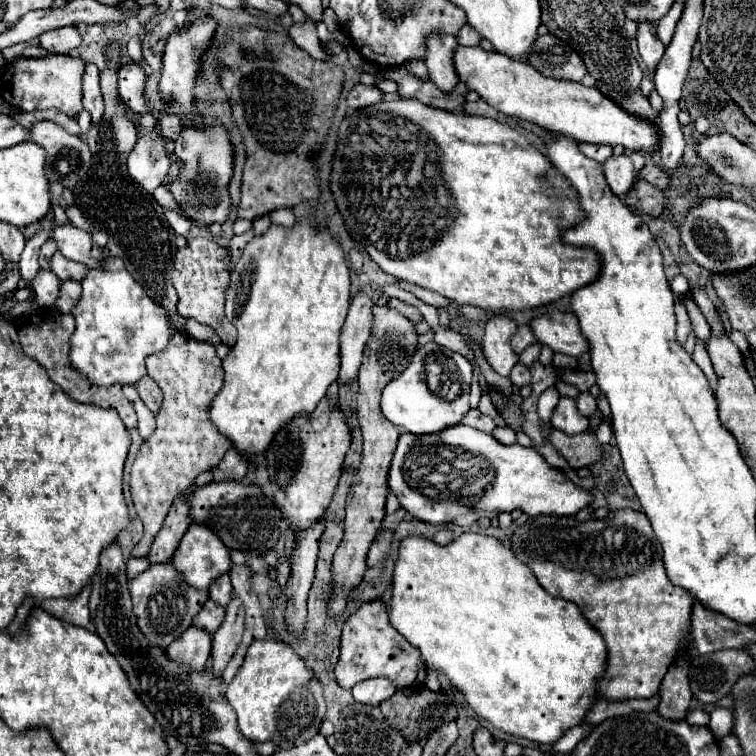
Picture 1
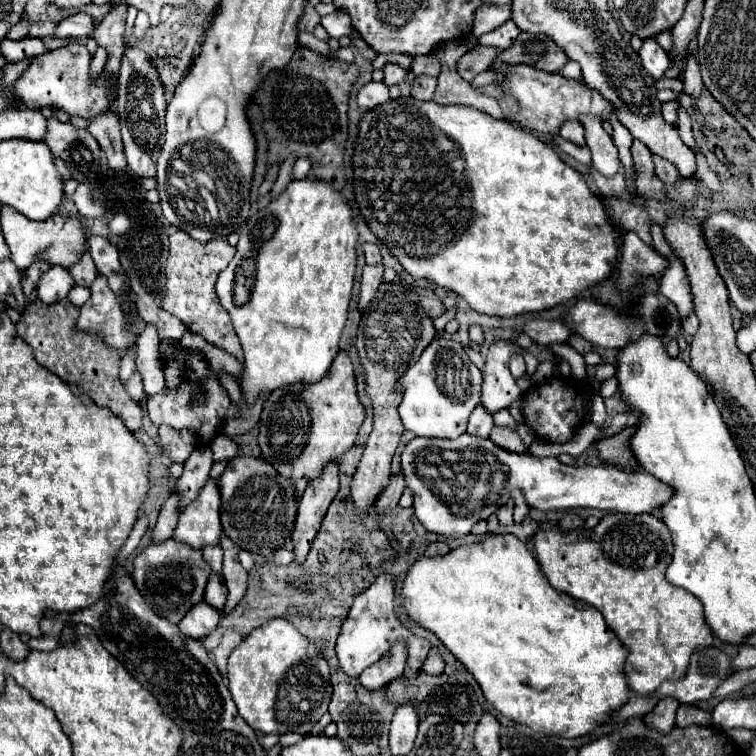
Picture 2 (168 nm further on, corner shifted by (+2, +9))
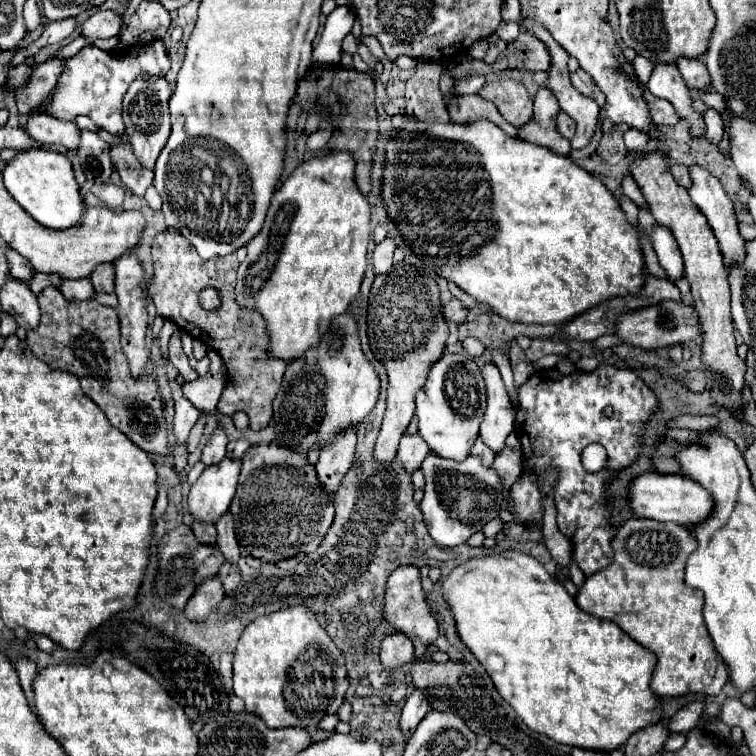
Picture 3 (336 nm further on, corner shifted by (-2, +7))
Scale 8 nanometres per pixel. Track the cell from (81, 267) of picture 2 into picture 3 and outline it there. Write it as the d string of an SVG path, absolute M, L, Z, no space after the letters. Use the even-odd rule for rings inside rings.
M99 264L89 276L95 292L107 292L107 294L113 292L113 286L115 286L113 278L115 278L113 264Z

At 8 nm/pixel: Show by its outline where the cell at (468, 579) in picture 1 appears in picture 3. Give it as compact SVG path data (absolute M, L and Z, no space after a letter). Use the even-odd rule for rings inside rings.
M503 550L471 558L449 572L441 582L441 594L455 618L461 642L487 670L501 698L533 732L545 734L559 744L615 750L635 730L661 720L659 698L649 688L655 656L619 630L615 622L599 620L581 610L533 556Z

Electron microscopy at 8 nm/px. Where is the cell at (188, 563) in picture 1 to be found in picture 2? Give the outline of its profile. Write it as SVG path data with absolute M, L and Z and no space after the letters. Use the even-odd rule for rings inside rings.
M209 478L199 496L181 510L179 524L173 538L185 542L197 550L207 544L219 544L221 520L219 520L219 486L215 478Z

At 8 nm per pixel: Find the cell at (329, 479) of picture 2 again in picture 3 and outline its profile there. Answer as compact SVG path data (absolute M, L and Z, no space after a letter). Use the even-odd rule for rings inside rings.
M355 430L347 432L347 436L339 436L331 448L323 448L319 454L319 462L315 464L317 482L327 496L335 496L341 486L343 476L351 468L355 452Z

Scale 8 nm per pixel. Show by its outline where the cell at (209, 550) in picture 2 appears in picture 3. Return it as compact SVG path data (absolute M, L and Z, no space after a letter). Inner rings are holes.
M195 524L195 528L191 528L197 536L197 540L201 544L211 544L211 546L217 546L217 530L215 526L209 526L209 524Z

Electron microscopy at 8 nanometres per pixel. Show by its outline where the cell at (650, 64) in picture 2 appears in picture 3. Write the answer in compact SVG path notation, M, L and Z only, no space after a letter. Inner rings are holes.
M655 64L647 90L657 98L669 100L675 106L677 114L689 122L693 136L699 136L705 132L703 116L691 108L687 84L683 82L675 64Z

